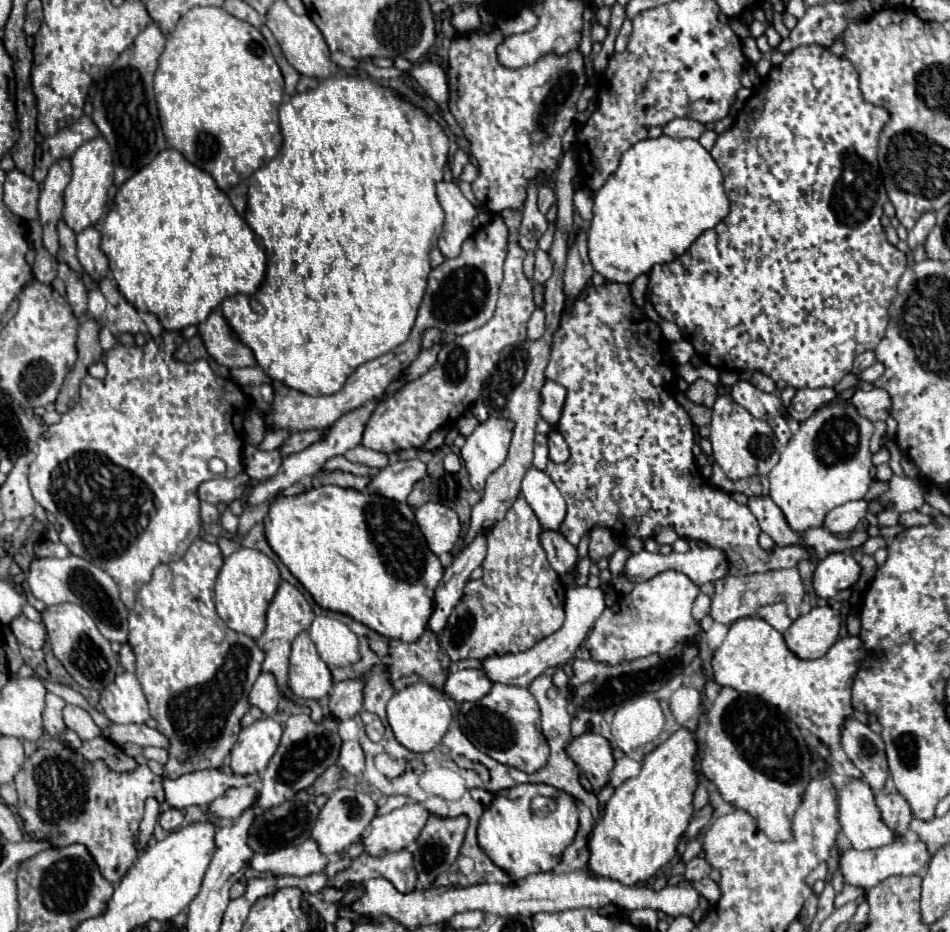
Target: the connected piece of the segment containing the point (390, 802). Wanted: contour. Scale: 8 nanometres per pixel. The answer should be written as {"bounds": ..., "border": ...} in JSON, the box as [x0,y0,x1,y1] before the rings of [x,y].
{"bounds":[378,796,407,815],"border":[[[390,796],[387,799],[386,804],[379,809],[378,814],[383,815],[386,814],[388,811],[393,811],[395,808],[400,808],[405,805],[407,797],[405,796]]]}

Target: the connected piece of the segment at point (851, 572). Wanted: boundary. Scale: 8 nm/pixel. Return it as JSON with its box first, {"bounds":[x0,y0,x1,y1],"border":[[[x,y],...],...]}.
{"bounds":[814,551,860,599],"border":[[[850,551],[830,553],[814,571],[814,589],[818,597],[832,599],[838,591],[850,589],[860,579],[860,565]]]}

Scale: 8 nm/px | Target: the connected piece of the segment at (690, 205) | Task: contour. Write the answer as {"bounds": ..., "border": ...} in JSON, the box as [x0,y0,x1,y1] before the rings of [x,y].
{"bounds":[588,135,730,283],"border":[[[660,135],[658,139],[638,141],[636,145],[632,145],[632,147],[622,155],[618,169],[606,179],[604,187],[594,195],[594,219],[592,219],[592,225],[590,225],[590,231],[588,231],[588,255],[590,255],[592,267],[594,267],[602,277],[606,277],[606,279],[612,281],[612,283],[632,283],[638,275],[648,273],[648,271],[652,269],[652,265],[674,261],[674,259],[680,257],[706,229],[716,227],[716,225],[730,213],[730,201],[728,201],[726,193],[724,193],[724,185],[722,185],[722,183],[724,183],[724,181],[722,181],[722,173],[720,173],[716,161],[712,159],[712,155],[710,155],[696,139],[672,139],[672,137]]]}

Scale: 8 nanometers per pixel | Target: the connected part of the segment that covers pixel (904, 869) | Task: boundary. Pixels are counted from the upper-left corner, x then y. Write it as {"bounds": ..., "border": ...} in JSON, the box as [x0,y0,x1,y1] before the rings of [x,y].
{"bounds":[838,831,930,891],"border":[[[910,831],[906,835],[906,841],[894,841],[892,845],[886,845],[886,847],[878,847],[878,849],[870,849],[870,851],[846,849],[840,855],[838,867],[840,867],[840,873],[842,873],[846,885],[862,887],[868,891],[892,875],[918,875],[918,877],[922,877],[922,873],[926,873],[928,861],[930,861],[930,855],[926,851],[926,845],[922,845],[918,841],[916,833]]]}

